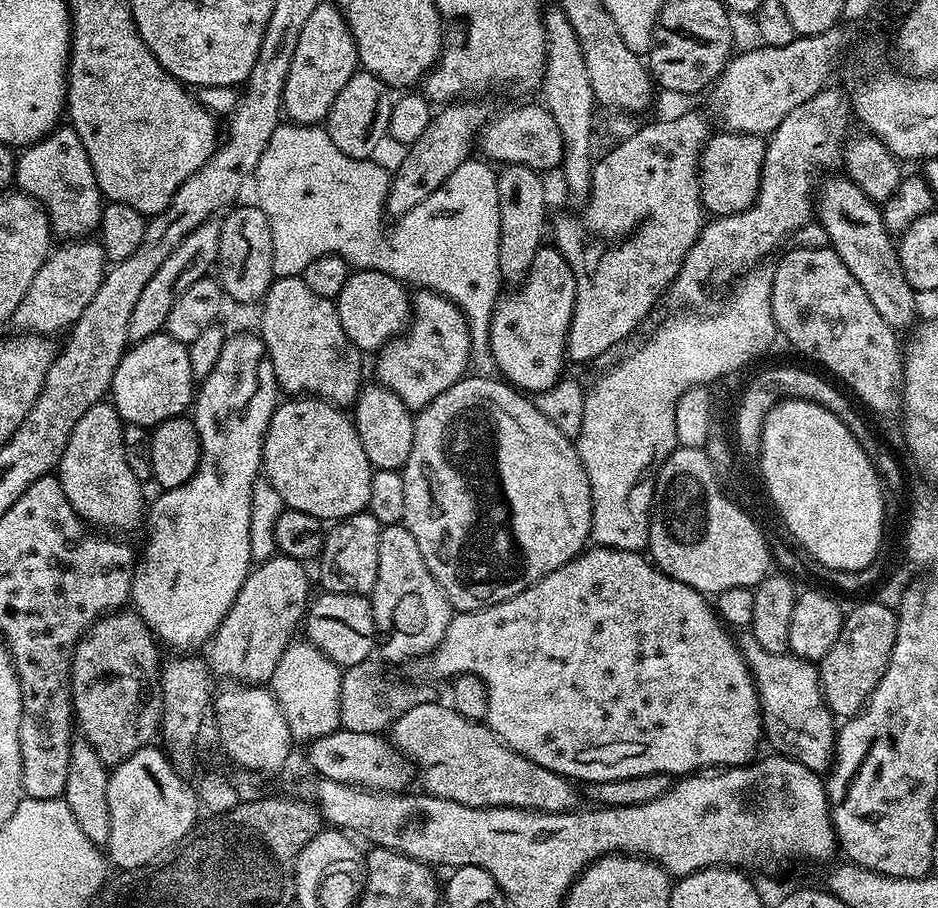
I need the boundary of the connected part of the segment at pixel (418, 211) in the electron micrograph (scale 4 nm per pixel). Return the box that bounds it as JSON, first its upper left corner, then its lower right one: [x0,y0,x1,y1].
[254,122,502,361]

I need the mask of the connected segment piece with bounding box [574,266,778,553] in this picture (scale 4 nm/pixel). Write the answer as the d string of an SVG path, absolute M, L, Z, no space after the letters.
M757 266L737 279L734 284L736 293L728 304L725 312L716 312L713 316L672 316L664 320L656 328L656 333L645 342L641 348L636 348L625 360L620 360L596 385L587 389L585 395L585 413L582 414L582 426L580 436L574 440L576 453L582 458L582 466L588 475L588 481L592 487L592 535L591 539L602 548L617 548L618 550L630 550L631 552L643 553L648 546L650 534L650 518L652 517L652 499L656 489L656 475L668 460L671 452L676 451L676 431L674 430L674 410L678 406L678 398L686 394L686 390L711 385L711 380L720 380L731 372L739 370L743 364L751 362L755 356L760 356L772 344L772 339L777 339L776 323L772 317L772 274L773 269L768 266Z

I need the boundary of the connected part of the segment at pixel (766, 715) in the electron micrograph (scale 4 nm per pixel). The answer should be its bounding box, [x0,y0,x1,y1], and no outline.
[738,630,838,773]

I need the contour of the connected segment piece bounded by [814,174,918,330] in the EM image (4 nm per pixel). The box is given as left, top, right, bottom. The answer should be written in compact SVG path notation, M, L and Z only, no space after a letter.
M843 174L830 176L832 175L829 175L819 185L814 196L814 212L818 217L818 223L826 230L830 247L838 254L838 258L842 258L842 262L846 262L846 270L850 270L850 274L854 274L854 278L858 278L858 286L862 286L862 290L866 290L866 295L869 296L870 303L874 305L874 310L878 310L878 314L882 314L885 322L894 330L908 327L911 329L917 319L915 316L918 293L912 289L910 282L906 282L906 274L902 274L898 244L893 233L886 230L881 205L866 198L866 194L862 194L859 186L847 176Z

